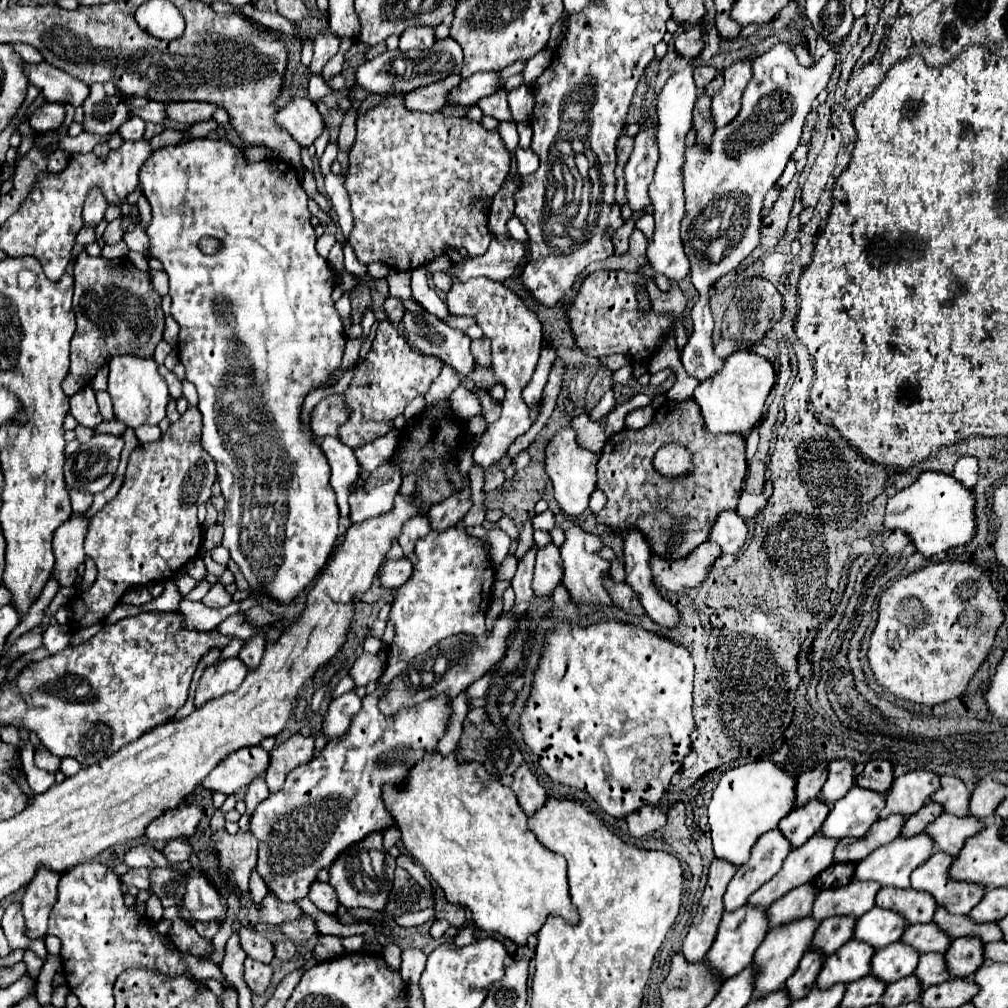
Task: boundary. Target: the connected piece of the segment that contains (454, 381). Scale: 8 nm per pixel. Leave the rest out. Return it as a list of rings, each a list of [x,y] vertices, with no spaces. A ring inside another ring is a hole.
[[[444,366],[442,372],[440,372],[440,376],[434,380],[432,388],[430,388],[428,394],[424,396],[426,404],[428,404],[428,406],[434,406],[434,404],[438,404],[440,400],[448,398],[448,396],[452,394],[452,390],[454,390],[458,384],[460,384],[458,374],[456,374],[450,366]]]

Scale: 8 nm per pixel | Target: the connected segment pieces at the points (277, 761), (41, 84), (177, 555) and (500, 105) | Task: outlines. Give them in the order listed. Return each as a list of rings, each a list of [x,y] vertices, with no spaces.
[[[292,734],[284,744],[276,746],[270,752],[270,768],[266,770],[266,784],[270,792],[280,792],[286,776],[312,760],[314,754],[314,738]]]
[[[24,62],[22,70],[28,80],[40,90],[40,94],[50,102],[70,102],[72,106],[80,106],[90,92],[84,82],[78,82],[76,78],[50,66],[48,62]]]
[[[190,406],[190,408],[180,416],[178,422],[170,424],[170,428],[160,436],[160,440],[156,440],[156,442],[152,442],[152,444],[140,444],[138,448],[132,450],[130,460],[128,460],[128,470],[126,470],[126,476],[124,476],[124,484],[122,484],[118,496],[116,496],[112,502],[108,502],[100,512],[96,512],[96,516],[92,516],[90,522],[88,522],[88,534],[86,534],[86,540],[84,540],[84,550],[86,550],[86,554],[92,556],[92,560],[96,562],[98,578],[96,578],[96,582],[90,586],[90,590],[86,590],[86,592],[80,594],[84,606],[74,606],[74,622],[76,622],[80,628],[102,622],[102,620],[108,616],[108,612],[120,602],[120,598],[124,596],[124,592],[126,592],[128,588],[140,586],[140,584],[144,586],[144,584],[148,584],[148,582],[164,582],[182,568],[188,560],[197,556],[200,550],[200,544],[202,544],[202,528],[200,528],[200,524],[198,524],[196,510],[198,510],[200,504],[206,504],[206,502],[210,500],[210,496],[212,496],[210,488],[212,488],[212,484],[216,482],[216,478],[218,478],[218,474],[216,474],[216,462],[214,462],[214,458],[202,448],[202,414],[200,414],[200,410],[194,408],[194,406]]]
[[[498,90],[498,92],[490,94],[488,106],[480,106],[480,110],[486,116],[492,116],[496,120],[512,120],[510,110],[508,110],[508,102],[506,102],[506,90]]]

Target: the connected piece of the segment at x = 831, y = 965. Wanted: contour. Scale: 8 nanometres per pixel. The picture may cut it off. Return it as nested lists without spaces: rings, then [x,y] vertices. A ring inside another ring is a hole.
[[[846,942],[834,954],[824,960],[824,966],[816,978],[816,988],[828,990],[836,984],[848,984],[870,974],[870,952],[862,942]]]

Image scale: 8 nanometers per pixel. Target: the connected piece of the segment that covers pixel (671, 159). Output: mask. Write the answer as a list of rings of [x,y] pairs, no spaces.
[[[686,66],[682,72],[676,72],[668,78],[664,84],[660,96],[658,96],[658,148],[660,148],[660,160],[656,166],[654,182],[650,184],[650,200],[654,208],[654,220],[656,220],[656,230],[652,238],[648,240],[646,248],[646,258],[656,274],[664,274],[670,282],[680,284],[688,272],[688,256],[684,252],[682,240],[680,240],[680,222],[684,218],[684,188],[682,188],[682,176],[680,168],[684,162],[684,136],[692,128],[692,108],[694,108],[694,98],[698,98],[698,88],[694,84],[694,66]]]

